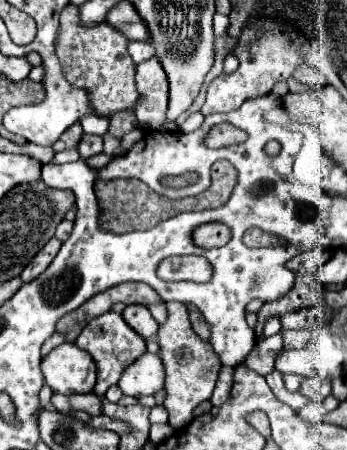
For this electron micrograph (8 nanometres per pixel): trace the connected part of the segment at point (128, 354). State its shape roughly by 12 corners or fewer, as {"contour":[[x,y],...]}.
{"contour":[[122,315],[94,317],[78,335],[104,395],[146,351]]}

